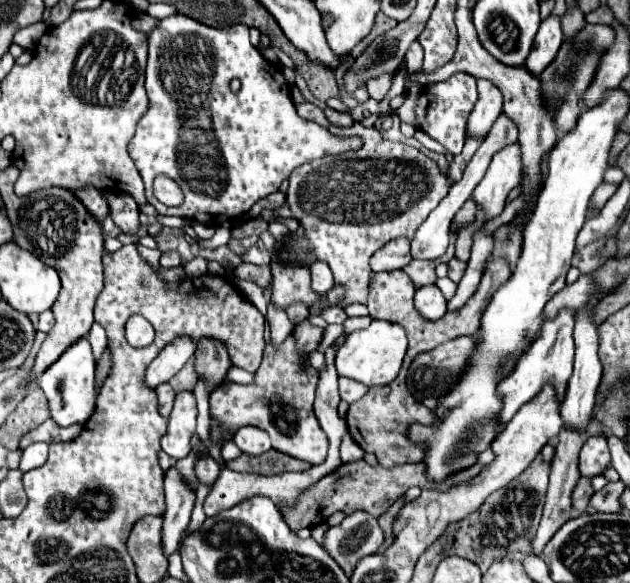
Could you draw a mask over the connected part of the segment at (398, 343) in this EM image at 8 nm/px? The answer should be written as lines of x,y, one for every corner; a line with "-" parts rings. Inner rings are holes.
374,319
368,329
354,331
338,349
338,355
336,355
338,375
350,377
368,387
388,385
398,377
402,359
406,355
406,347
408,347
408,341
406,341
406,331
402,329
402,325

